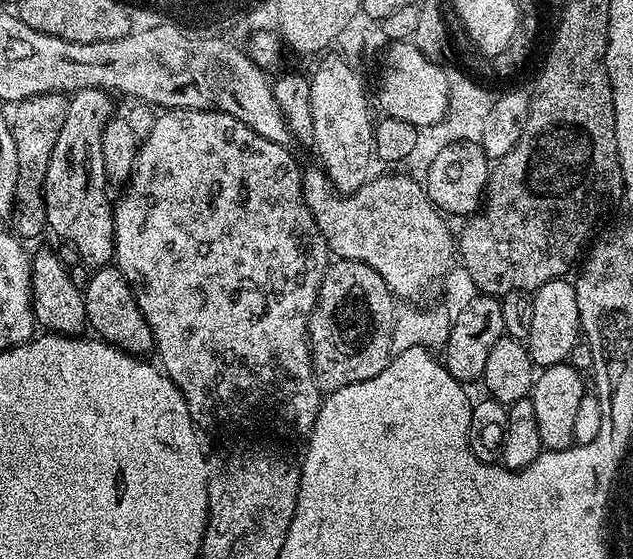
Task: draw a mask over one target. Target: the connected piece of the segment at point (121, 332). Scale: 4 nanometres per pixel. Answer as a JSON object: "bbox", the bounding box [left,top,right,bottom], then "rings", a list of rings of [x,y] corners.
{"bbox":[84,264,154,355],"rings":[[[107,264],[97,267],[91,274],[94,275],[84,282],[89,329],[103,342],[111,342],[128,354],[149,355],[154,350],[152,328],[148,328],[148,320],[144,320],[144,312],[140,312],[140,304],[136,304],[136,296],[122,271],[117,265]]]}

